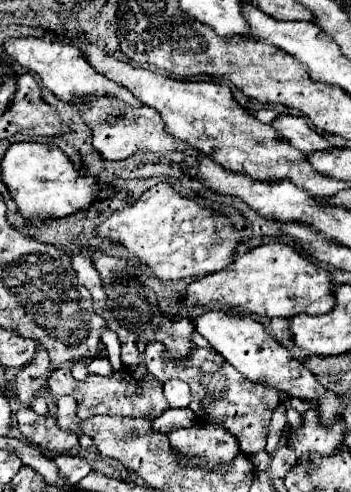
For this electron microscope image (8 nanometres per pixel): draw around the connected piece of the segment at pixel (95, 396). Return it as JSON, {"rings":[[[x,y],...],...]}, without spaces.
{"rings":[[[140,363],[138,367],[124,367],[122,371],[114,371],[110,377],[88,375],[84,381],[76,381],[68,367],[52,371],[48,379],[48,393],[54,401],[62,395],[70,395],[76,399],[76,415],[80,419],[88,419],[94,415],[120,415],[120,417],[144,417],[156,419],[162,411],[168,409],[168,401],[162,393],[162,383],[146,373],[146,367]]]}

